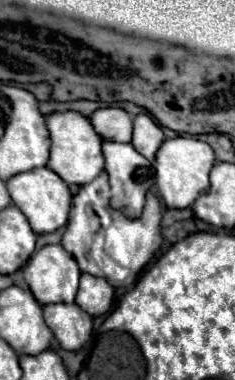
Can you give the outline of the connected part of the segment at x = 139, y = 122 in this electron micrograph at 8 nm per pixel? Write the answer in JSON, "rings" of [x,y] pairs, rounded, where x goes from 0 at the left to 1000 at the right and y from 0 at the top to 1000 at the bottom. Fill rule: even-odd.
{"rings":[[[587,300],[570,311],[570,358],[562,358],[570,389],[630,421],[655,421],[655,405],[689,374],[698,374],[689,337],[630,300]]]}

